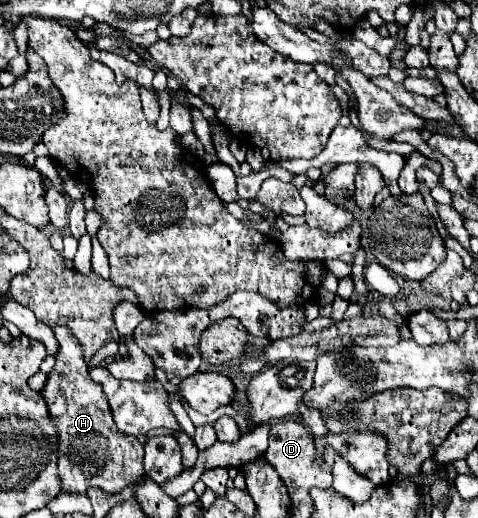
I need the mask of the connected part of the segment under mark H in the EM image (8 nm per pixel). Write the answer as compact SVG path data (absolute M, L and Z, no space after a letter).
M52 328L58 340L56 366L48 374L42 388L42 396L48 404L50 420L58 432L58 476L62 482L62 492L68 494L88 494L88 488L100 488L106 494L120 494L126 486L140 482L144 476L144 446L134 436L118 432L108 400L90 376L84 362L80 342L72 338L68 328Z

